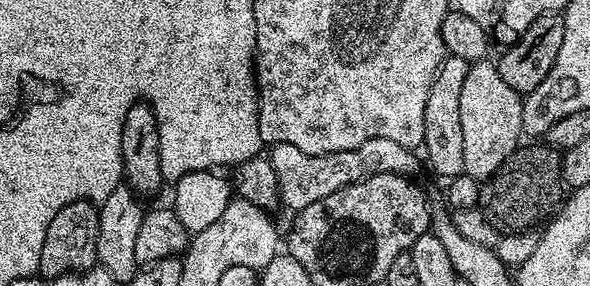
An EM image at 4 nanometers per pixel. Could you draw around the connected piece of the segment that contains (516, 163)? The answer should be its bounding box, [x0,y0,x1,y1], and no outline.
[478,145,565,232]

